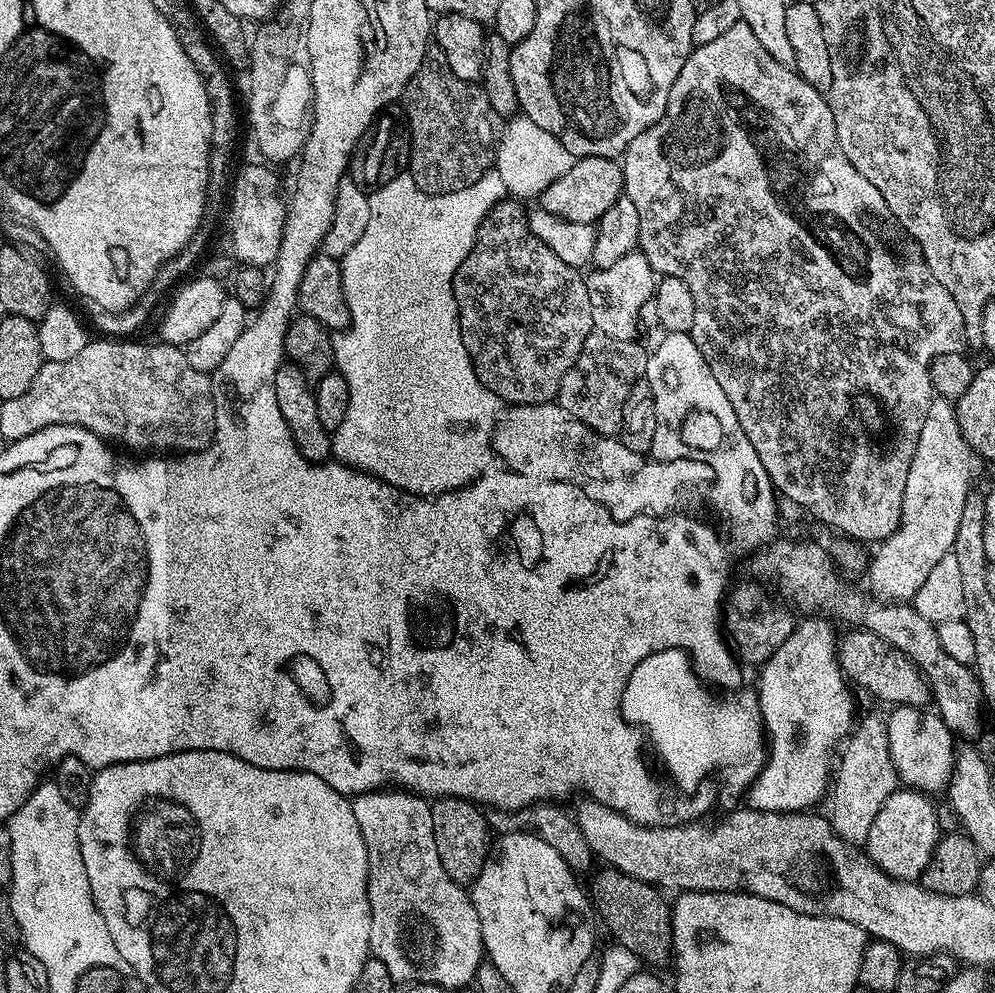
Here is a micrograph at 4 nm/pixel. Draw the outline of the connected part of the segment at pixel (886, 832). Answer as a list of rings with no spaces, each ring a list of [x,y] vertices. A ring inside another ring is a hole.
[[[904,786],[882,802],[882,810],[878,810],[870,826],[866,854],[887,876],[916,882],[926,870],[942,835],[940,820],[936,817],[936,808],[931,800],[929,795]]]

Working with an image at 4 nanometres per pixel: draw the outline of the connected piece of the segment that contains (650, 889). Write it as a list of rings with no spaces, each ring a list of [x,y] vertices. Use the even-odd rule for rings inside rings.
[[[601,867],[601,872],[592,880],[590,900],[594,905],[595,915],[608,927],[608,932],[615,943],[635,954],[649,969],[661,970],[673,963],[672,954],[672,910],[669,901],[664,901],[665,893],[654,884],[647,884],[638,878],[630,878],[616,868]]]

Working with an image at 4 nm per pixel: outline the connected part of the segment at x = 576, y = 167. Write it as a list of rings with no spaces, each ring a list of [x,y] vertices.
[[[581,156],[573,159],[570,170],[566,170],[566,174],[562,174],[562,178],[558,178],[546,186],[546,190],[541,192],[538,197],[538,204],[539,207],[545,208],[547,212],[566,222],[595,225],[600,216],[606,214],[606,210],[610,210],[610,206],[614,206],[614,202],[618,202],[618,198],[623,195],[624,169],[619,159],[611,156]]]

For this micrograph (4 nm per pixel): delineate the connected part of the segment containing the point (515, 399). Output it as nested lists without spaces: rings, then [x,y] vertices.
[[[505,198],[491,208],[488,217],[482,222],[480,232],[476,235],[476,244],[464,257],[454,274],[454,298],[460,315],[460,333],[462,342],[466,346],[466,354],[470,354],[470,362],[478,374],[478,378],[489,388],[495,396],[505,405],[517,404],[550,404],[559,397],[562,378],[566,378],[566,370],[574,366],[578,354],[582,354],[582,346],[586,338],[594,329],[592,327],[592,311],[590,310],[590,294],[585,273],[579,268],[570,266],[546,246],[546,242],[539,240],[530,230],[528,225],[528,212],[523,208],[521,201],[516,198]]]

